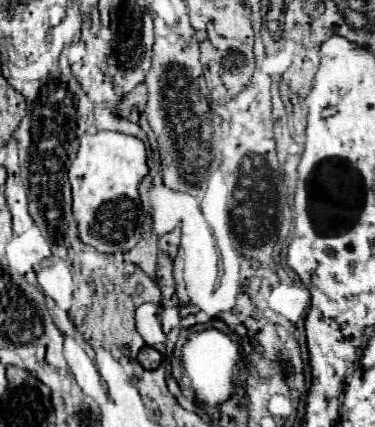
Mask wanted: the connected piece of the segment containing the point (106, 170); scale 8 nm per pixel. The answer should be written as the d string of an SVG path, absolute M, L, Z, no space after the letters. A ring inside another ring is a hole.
M98 131L80 137L80 149L68 169L74 197L74 217L80 239L102 253L126 253L142 233L142 209L138 185L148 175L146 147L134 135L118 131Z

